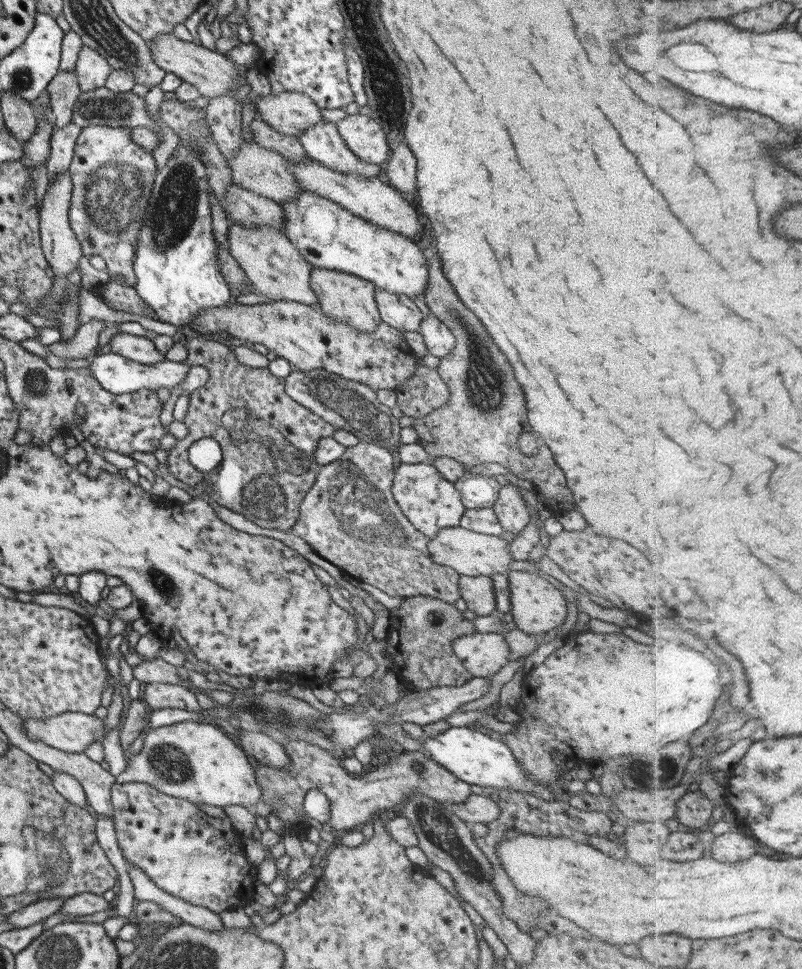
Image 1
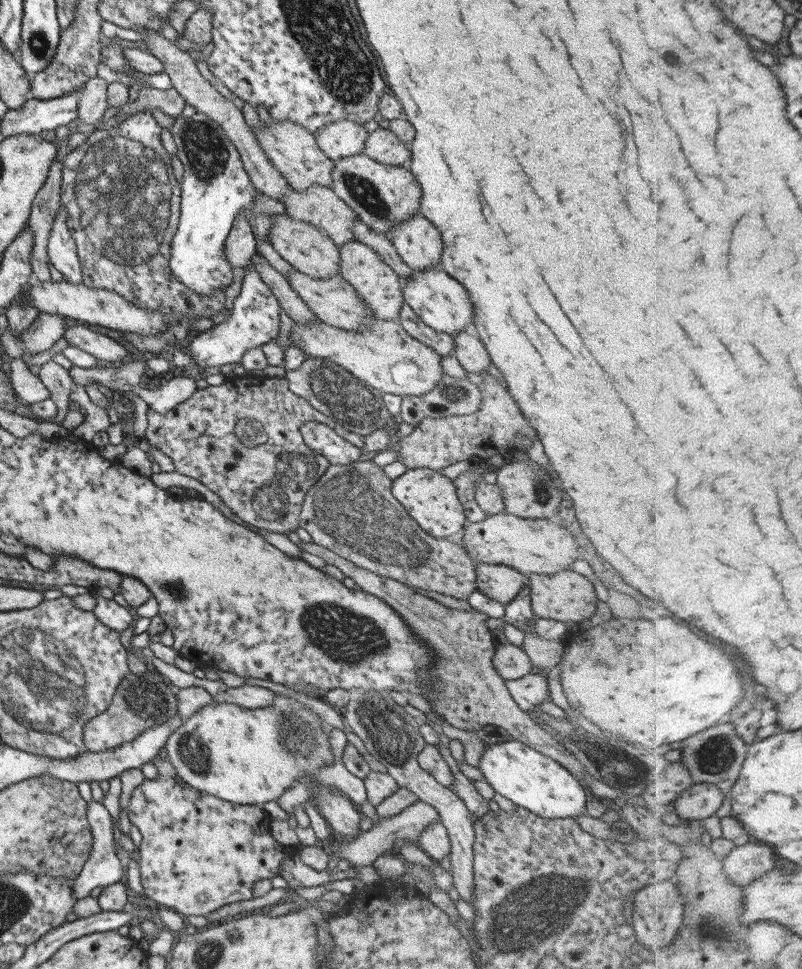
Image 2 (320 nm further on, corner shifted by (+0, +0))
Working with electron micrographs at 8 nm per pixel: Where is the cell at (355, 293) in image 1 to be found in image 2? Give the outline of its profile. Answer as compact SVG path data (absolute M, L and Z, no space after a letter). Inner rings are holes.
M348 242L339 246L339 276L343 277L372 310L372 318L377 320L396 320L404 303L401 292L401 279L387 266L387 263L369 245L362 242Z

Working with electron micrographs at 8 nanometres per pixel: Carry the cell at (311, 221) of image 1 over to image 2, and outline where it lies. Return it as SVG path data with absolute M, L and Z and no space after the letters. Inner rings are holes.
M430 266L426 270L412 270L408 278L400 281L404 303L410 306L415 316L425 326L453 337L465 331L473 321L473 309L468 292L454 278L451 278L439 266Z

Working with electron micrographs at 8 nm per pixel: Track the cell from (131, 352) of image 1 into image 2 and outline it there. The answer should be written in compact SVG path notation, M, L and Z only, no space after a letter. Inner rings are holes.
M86 325L71 326L65 330L66 343L91 354L93 358L120 364L125 361L126 351L121 344L111 338L91 332Z

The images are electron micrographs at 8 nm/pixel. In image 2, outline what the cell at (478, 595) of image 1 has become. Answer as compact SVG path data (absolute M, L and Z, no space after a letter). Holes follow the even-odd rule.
M475 564L476 588L485 597L507 605L528 584L528 578L514 568L500 564Z

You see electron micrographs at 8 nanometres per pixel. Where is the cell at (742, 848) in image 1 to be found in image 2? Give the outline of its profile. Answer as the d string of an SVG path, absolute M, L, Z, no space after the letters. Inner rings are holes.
M762 843L737 845L724 857L723 868L736 885L749 886L775 868L775 850Z

